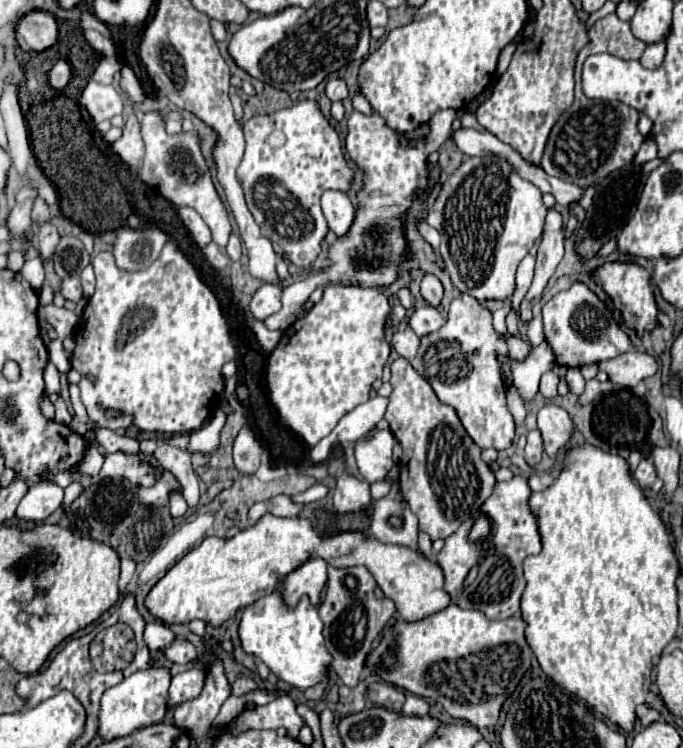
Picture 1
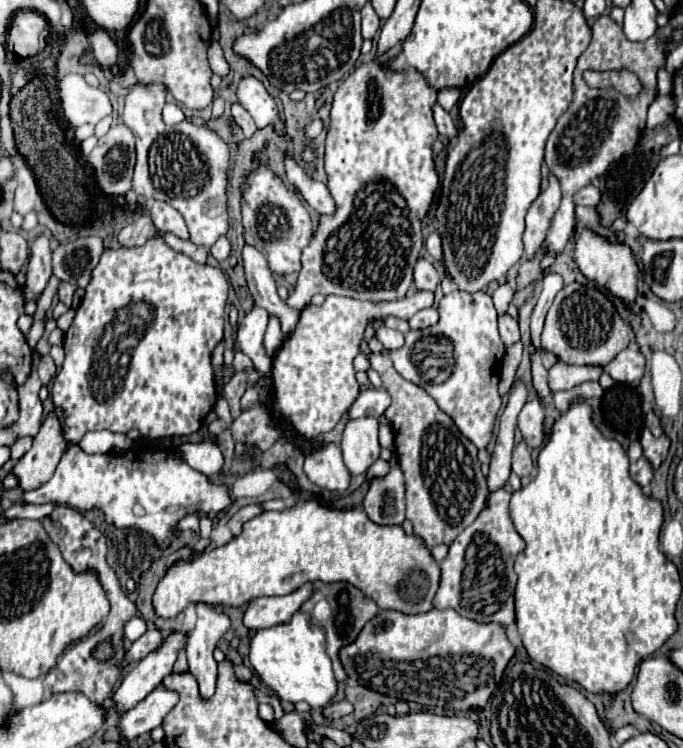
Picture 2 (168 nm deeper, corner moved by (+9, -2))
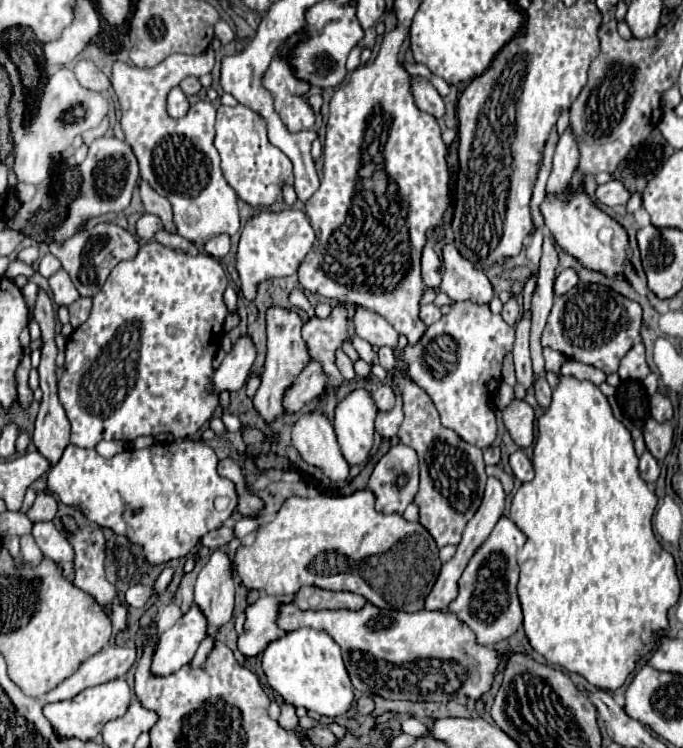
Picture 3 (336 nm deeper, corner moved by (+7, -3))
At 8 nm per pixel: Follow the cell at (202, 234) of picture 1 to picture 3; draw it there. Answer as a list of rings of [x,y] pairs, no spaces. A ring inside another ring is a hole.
[[[147,183],[141,185],[141,199],[143,199],[143,205],[145,205],[145,211],[147,213],[153,213],[157,215],[161,221],[163,221],[163,227],[169,231],[169,233],[177,233],[175,229],[175,223],[173,223],[173,211],[171,211],[171,203],[157,195]]]

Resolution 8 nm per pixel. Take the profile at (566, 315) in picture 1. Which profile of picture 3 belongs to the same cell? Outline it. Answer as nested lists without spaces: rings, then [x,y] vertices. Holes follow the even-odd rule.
[[[579,283],[553,303],[551,315],[541,335],[541,345],[563,353],[569,359],[593,365],[601,371],[615,373],[621,357],[639,341],[641,307],[625,299],[607,285]]]

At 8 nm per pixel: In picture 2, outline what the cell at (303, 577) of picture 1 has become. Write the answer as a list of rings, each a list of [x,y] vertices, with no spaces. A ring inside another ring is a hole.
[[[303,584],[301,588],[297,588],[287,596],[255,598],[253,602],[249,602],[249,608],[243,614],[243,624],[249,628],[251,634],[261,628],[285,624],[311,594],[313,594],[313,584]]]

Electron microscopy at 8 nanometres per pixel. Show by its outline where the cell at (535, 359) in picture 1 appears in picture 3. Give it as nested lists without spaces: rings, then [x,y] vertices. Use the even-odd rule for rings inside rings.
[[[565,269],[561,275],[557,275],[555,279],[555,295],[563,295],[567,293],[571,287],[575,287],[579,281],[577,273],[573,269]]]

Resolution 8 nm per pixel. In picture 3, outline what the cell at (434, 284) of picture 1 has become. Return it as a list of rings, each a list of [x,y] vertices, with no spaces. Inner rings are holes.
[[[425,245],[423,257],[421,257],[421,273],[423,273],[423,283],[429,289],[437,289],[441,283],[441,259],[435,255],[431,245]]]

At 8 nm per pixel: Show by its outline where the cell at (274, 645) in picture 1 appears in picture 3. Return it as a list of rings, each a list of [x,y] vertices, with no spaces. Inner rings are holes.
[[[303,627],[271,641],[261,653],[261,667],[269,685],[289,705],[305,707],[307,711],[317,711],[319,715],[337,717],[343,715],[353,703],[353,685],[343,665],[341,649],[323,631]]]

